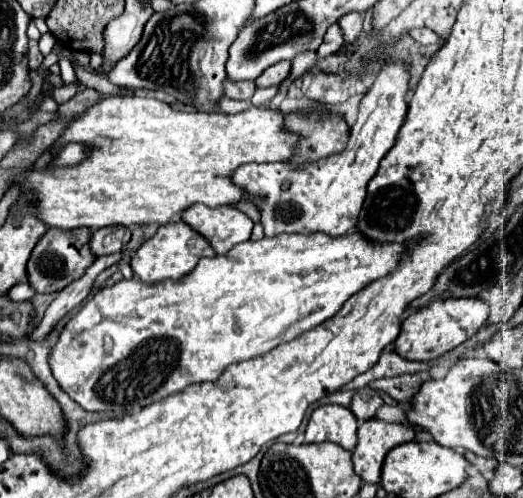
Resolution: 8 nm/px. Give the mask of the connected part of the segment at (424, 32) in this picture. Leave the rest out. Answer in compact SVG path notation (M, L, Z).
M411 29L411 31L409 31L409 35L411 35L411 37L413 37L417 43L421 43L421 45L439 43L437 33L433 33L431 29Z

